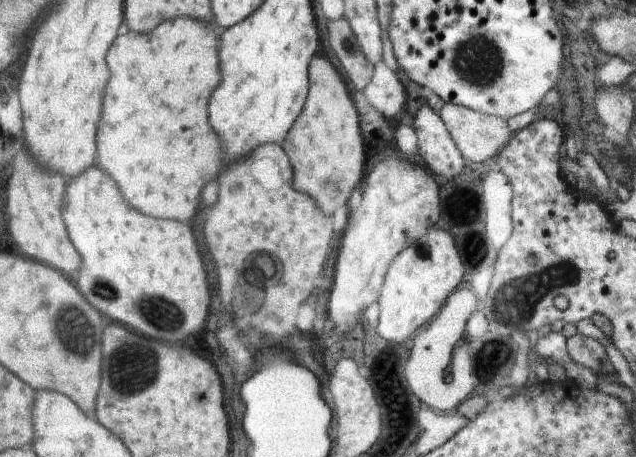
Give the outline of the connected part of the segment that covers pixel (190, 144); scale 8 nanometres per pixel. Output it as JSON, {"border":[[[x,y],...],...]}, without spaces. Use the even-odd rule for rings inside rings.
{"border":[[[188,16],[175,17],[172,20],[164,20],[157,28],[150,33],[134,33],[129,31],[115,37],[112,47],[106,54],[110,77],[104,90],[104,109],[102,109],[102,119],[100,119],[100,127],[98,127],[98,141],[96,157],[98,157],[98,167],[108,171],[112,175],[116,185],[120,187],[124,199],[137,209],[140,213],[150,217],[162,217],[162,219],[178,219],[178,221],[190,221],[196,213],[196,209],[202,206],[201,193],[202,187],[206,183],[212,181],[223,165],[223,149],[222,143],[218,141],[218,135],[214,133],[214,129],[210,129],[209,113],[206,111],[208,107],[208,99],[213,94],[212,91],[218,88],[222,79],[221,63],[219,57],[219,41],[221,29],[214,23],[195,20]]]}

